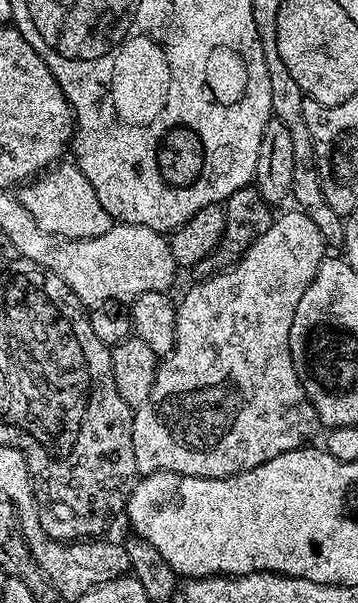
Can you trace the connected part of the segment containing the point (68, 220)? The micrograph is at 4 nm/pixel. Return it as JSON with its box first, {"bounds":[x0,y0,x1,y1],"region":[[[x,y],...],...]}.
{"bounds":[17,162,115,240],"region":[[[73,162],[63,163],[58,163],[20,185],[17,190],[18,200],[25,206],[29,214],[32,214],[37,226],[51,236],[84,240],[108,233],[115,221],[101,206],[93,186]]]}

